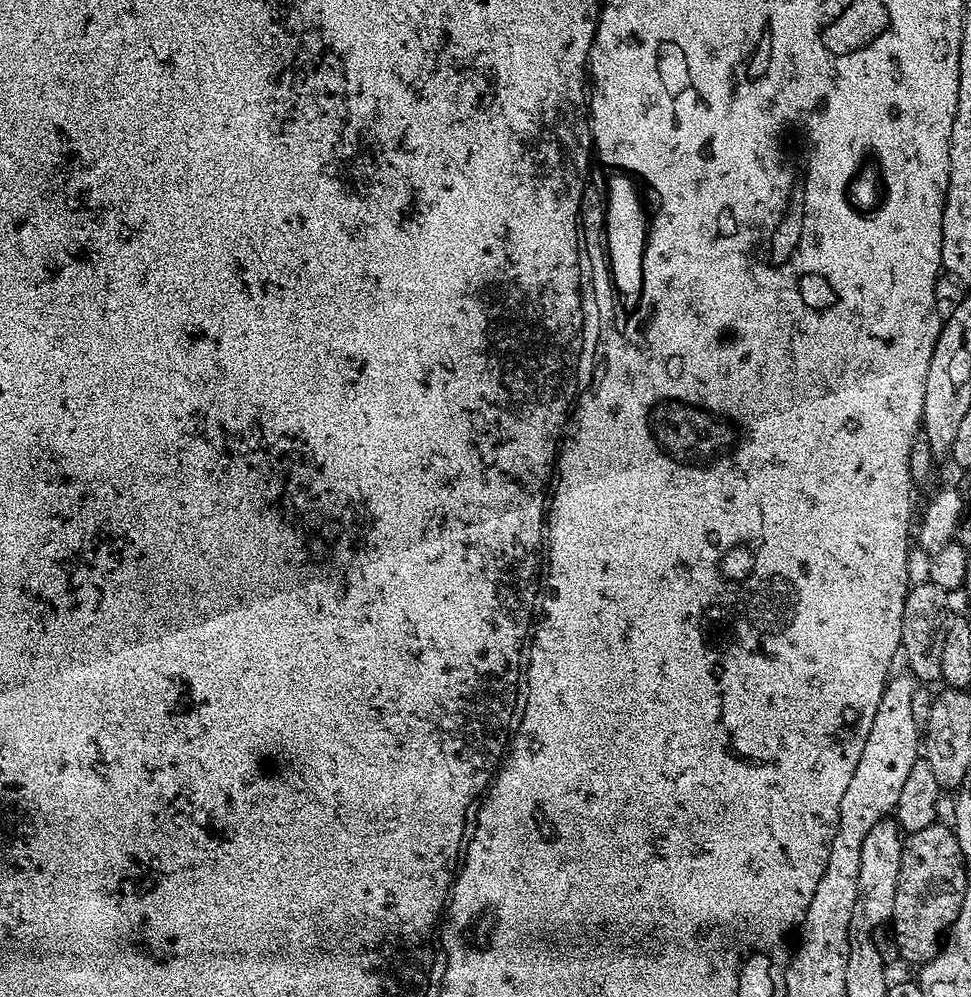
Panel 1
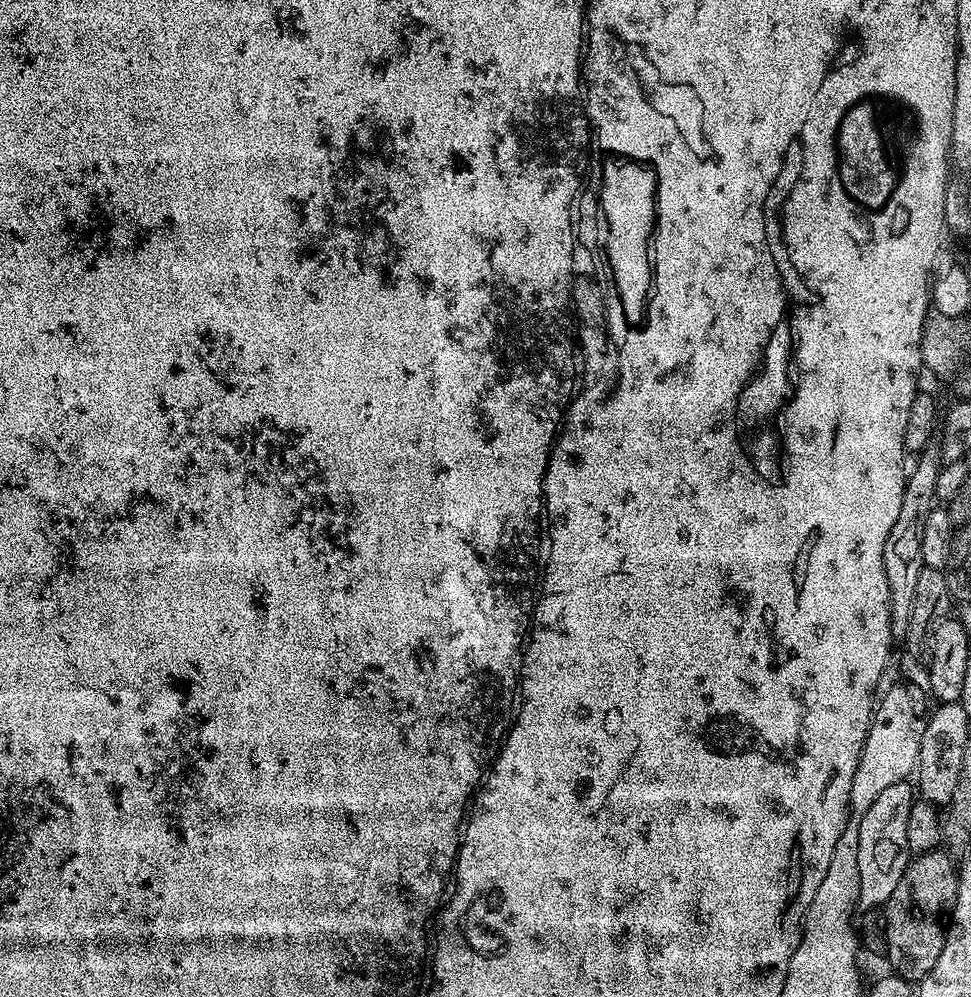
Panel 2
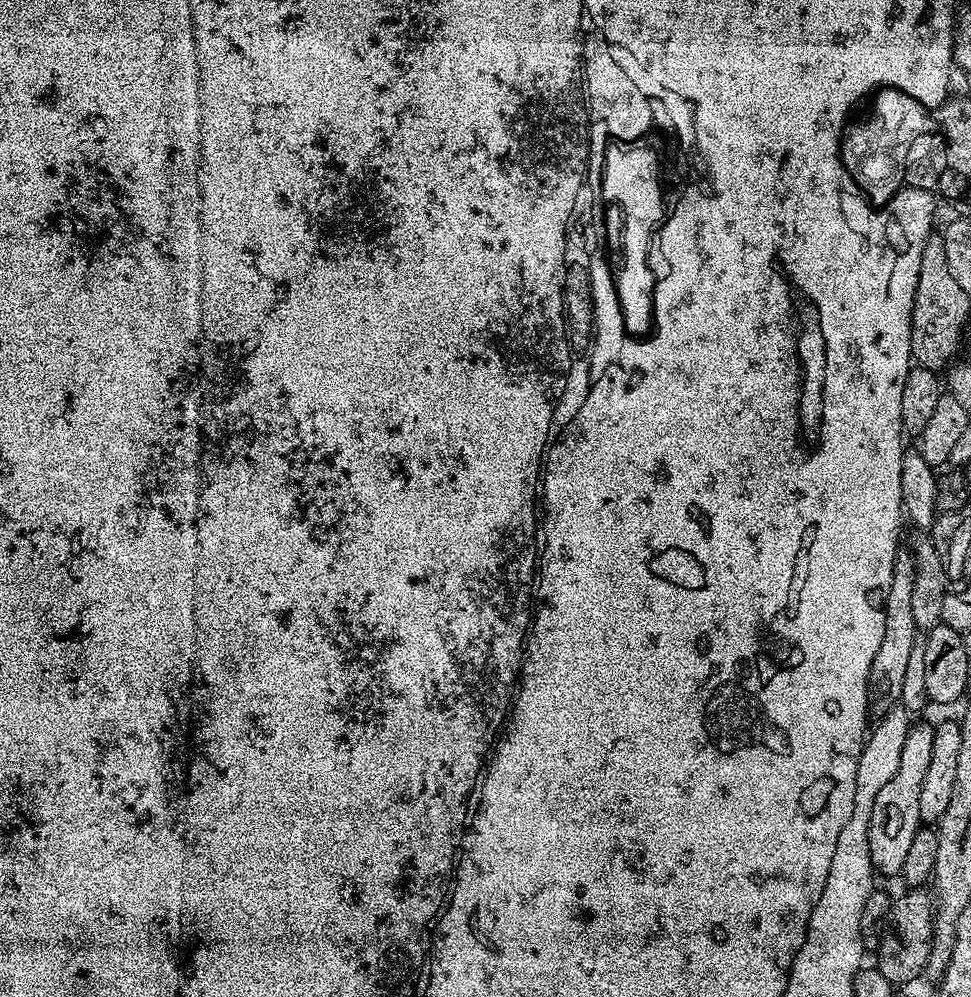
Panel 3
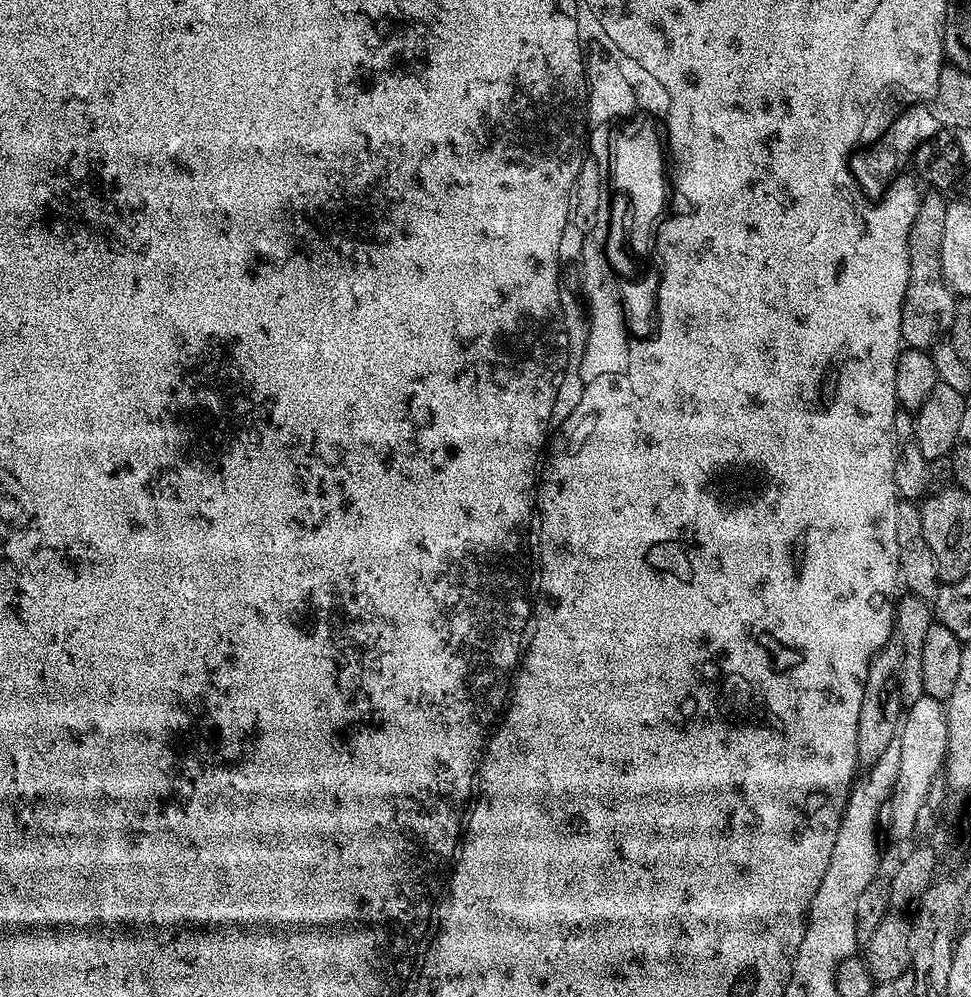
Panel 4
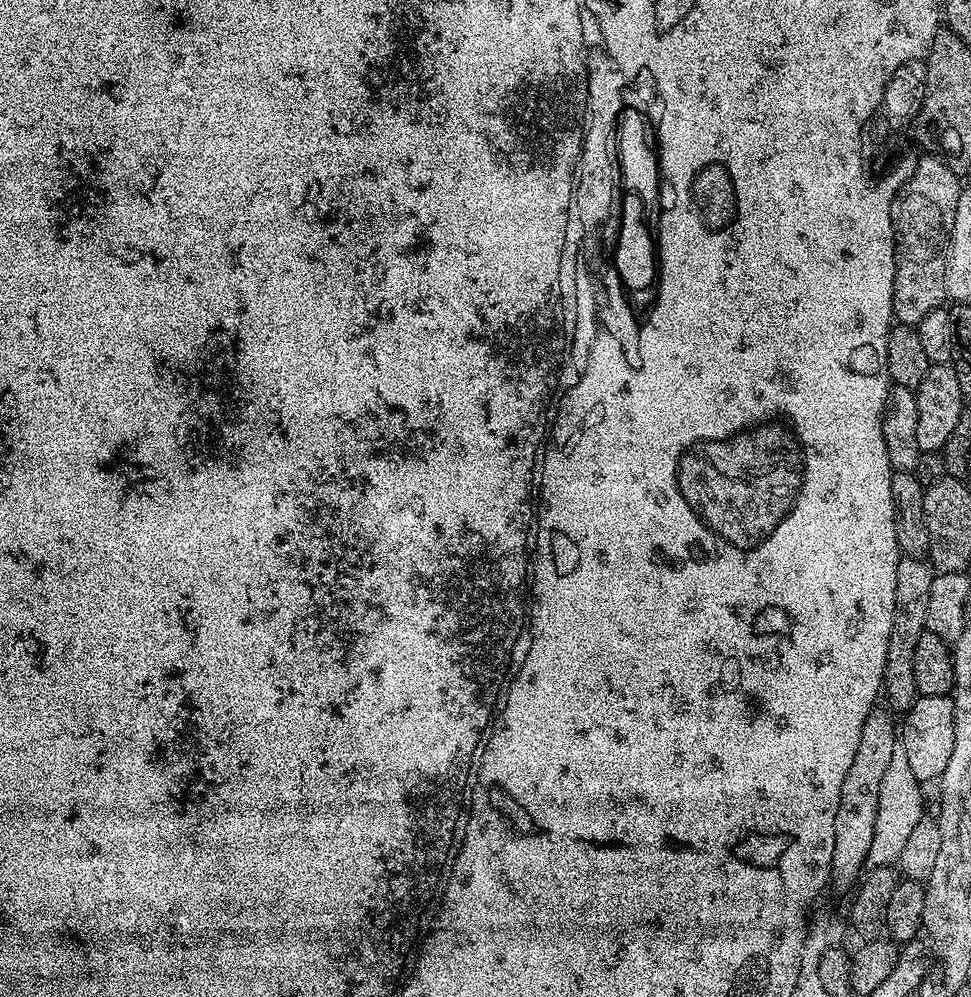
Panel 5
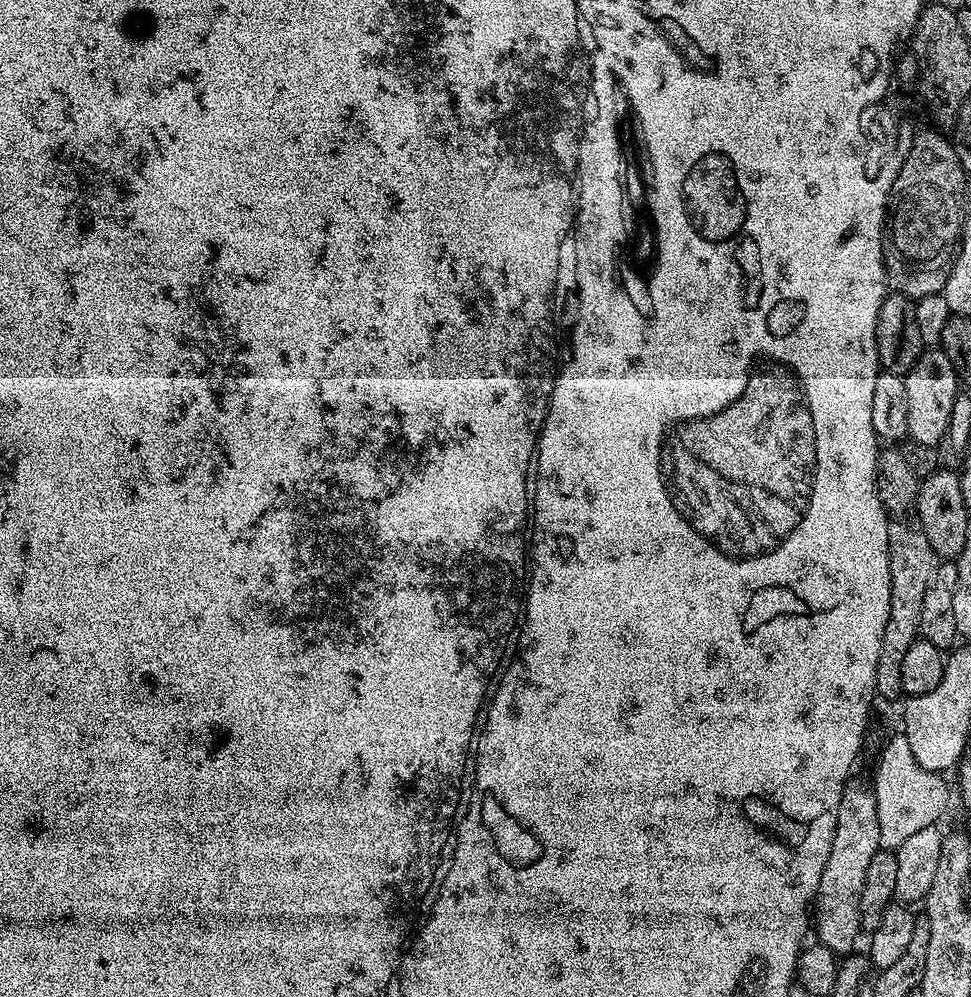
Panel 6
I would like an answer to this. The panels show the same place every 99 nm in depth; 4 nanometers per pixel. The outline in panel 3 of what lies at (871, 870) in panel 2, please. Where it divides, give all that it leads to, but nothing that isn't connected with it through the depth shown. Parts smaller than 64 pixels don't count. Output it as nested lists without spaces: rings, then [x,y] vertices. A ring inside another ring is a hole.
[[[913,723],[906,734],[906,746],[902,746],[902,759],[898,762],[898,774],[878,790],[878,798],[874,798],[874,810],[870,814],[870,822],[866,825],[866,842],[870,846],[870,858],[873,869],[884,876],[896,876],[902,870],[902,862],[906,862],[906,854],[910,850],[910,842],[914,842],[916,829],[921,827],[918,797],[922,795],[922,778],[926,778],[926,770],[930,770],[930,754],[934,752],[934,727],[929,724]]]

